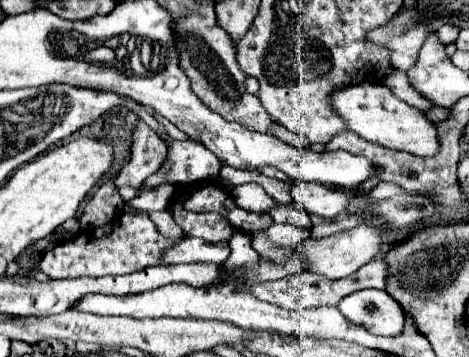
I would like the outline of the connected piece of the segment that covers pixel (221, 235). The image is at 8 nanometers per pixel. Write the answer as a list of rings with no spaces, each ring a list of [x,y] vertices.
[[[178,189],[176,199],[172,201],[172,217],[190,237],[202,237],[204,241],[228,241],[234,233],[234,227],[228,225],[224,217],[218,213],[190,213],[182,209],[184,189]]]

